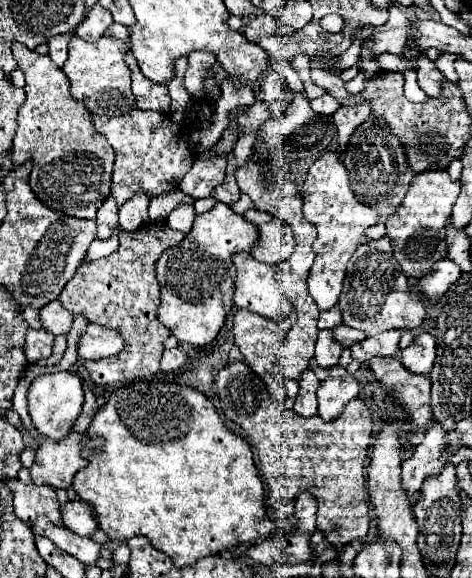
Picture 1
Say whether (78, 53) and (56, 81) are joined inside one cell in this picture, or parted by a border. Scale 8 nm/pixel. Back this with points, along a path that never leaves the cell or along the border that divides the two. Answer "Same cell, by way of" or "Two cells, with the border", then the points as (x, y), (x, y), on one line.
Two cells, with the border (62, 67), (63, 72), (67, 75), (67, 78), (69, 79), (71, 94), (77, 100), (83, 101), (84, 107), (87, 107), (88, 111), (92, 115)

